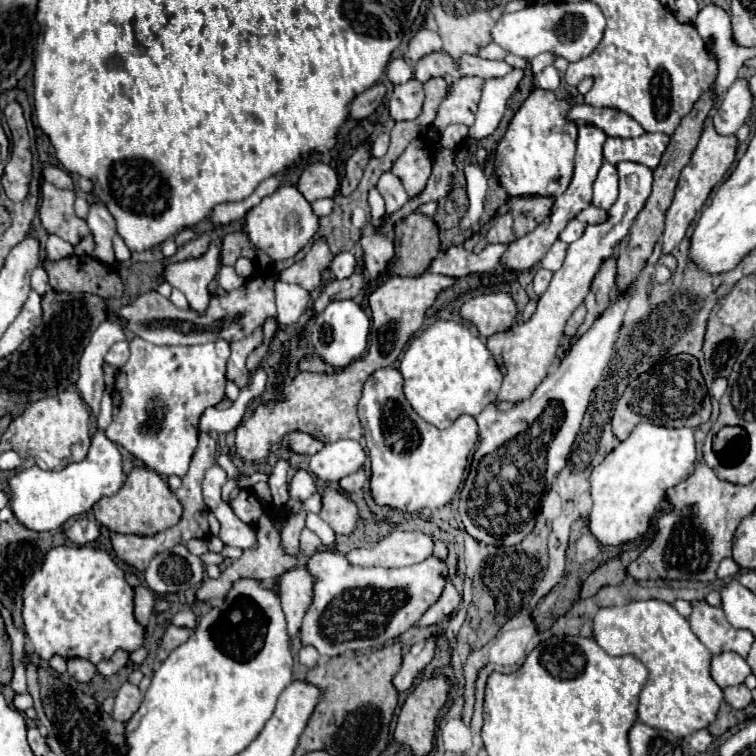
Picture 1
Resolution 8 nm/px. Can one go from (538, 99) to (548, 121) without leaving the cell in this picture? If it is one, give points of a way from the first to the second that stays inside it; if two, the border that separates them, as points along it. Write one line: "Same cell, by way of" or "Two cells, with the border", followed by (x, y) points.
Same cell, by way of (541, 111)

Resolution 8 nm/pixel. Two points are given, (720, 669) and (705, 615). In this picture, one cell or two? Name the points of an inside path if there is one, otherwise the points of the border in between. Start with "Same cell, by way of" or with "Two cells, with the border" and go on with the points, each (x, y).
Two cells, with the border (714, 655), (719, 655), (723, 652), (736, 652), (737, 654), (739, 654), (739, 656), (746, 658)

